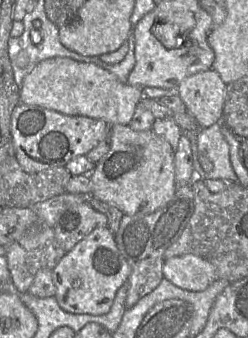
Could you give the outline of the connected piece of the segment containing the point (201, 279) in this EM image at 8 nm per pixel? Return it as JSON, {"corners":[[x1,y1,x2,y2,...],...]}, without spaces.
{"corners":[[185,254,164,261,163,277,188,291,203,291,216,279,215,267,202,257]]}

